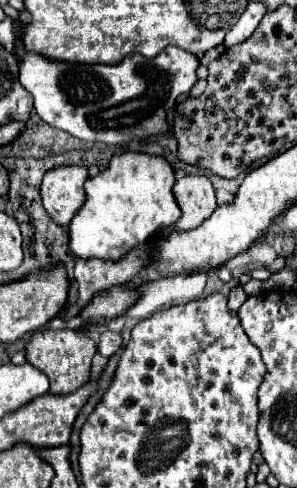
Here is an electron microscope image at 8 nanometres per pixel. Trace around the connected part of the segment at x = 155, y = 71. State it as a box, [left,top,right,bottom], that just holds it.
[18,47,198,145]

